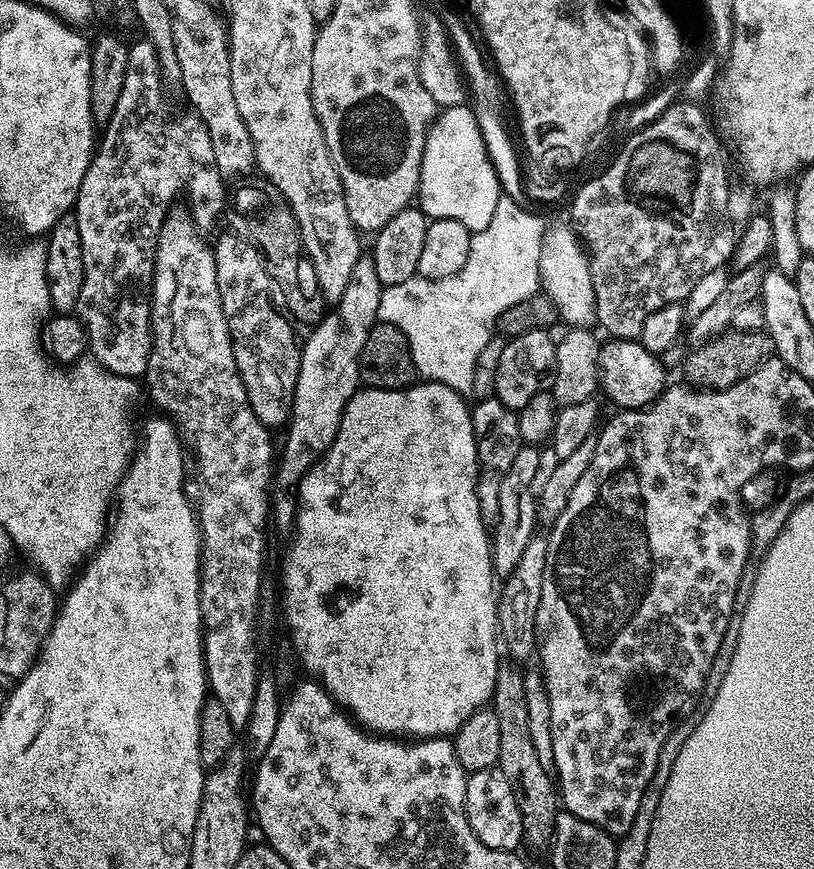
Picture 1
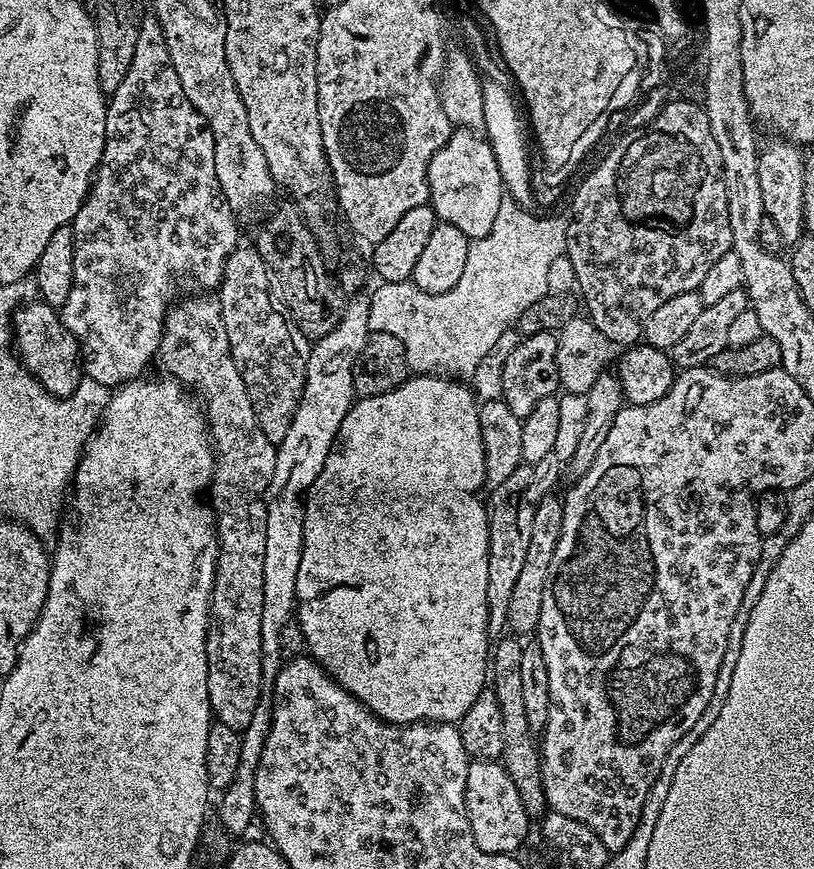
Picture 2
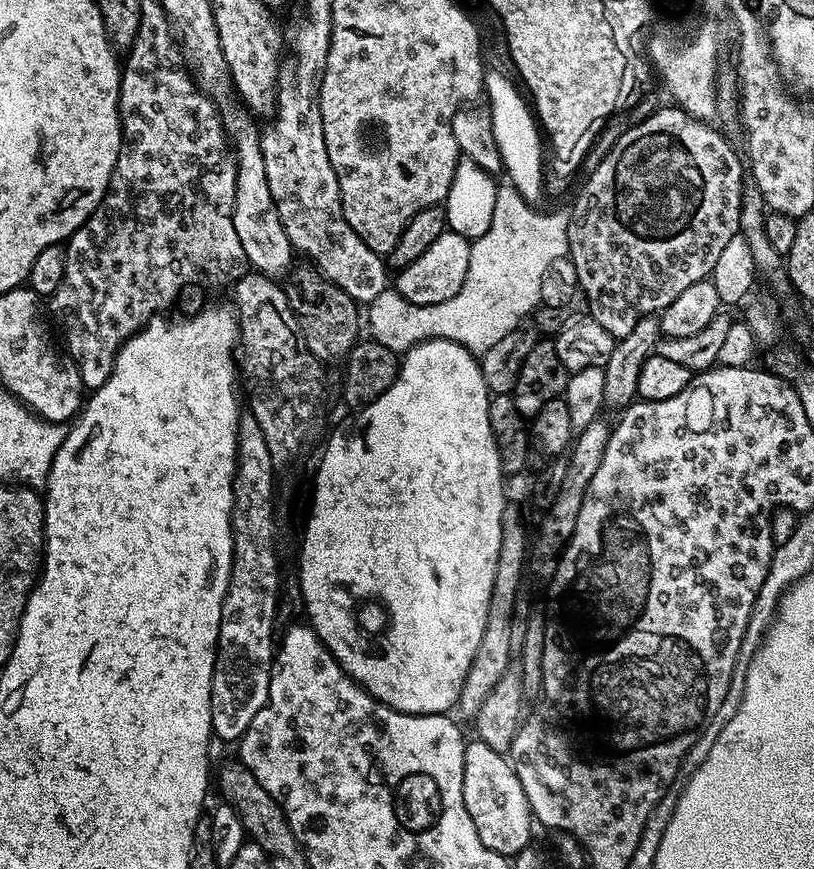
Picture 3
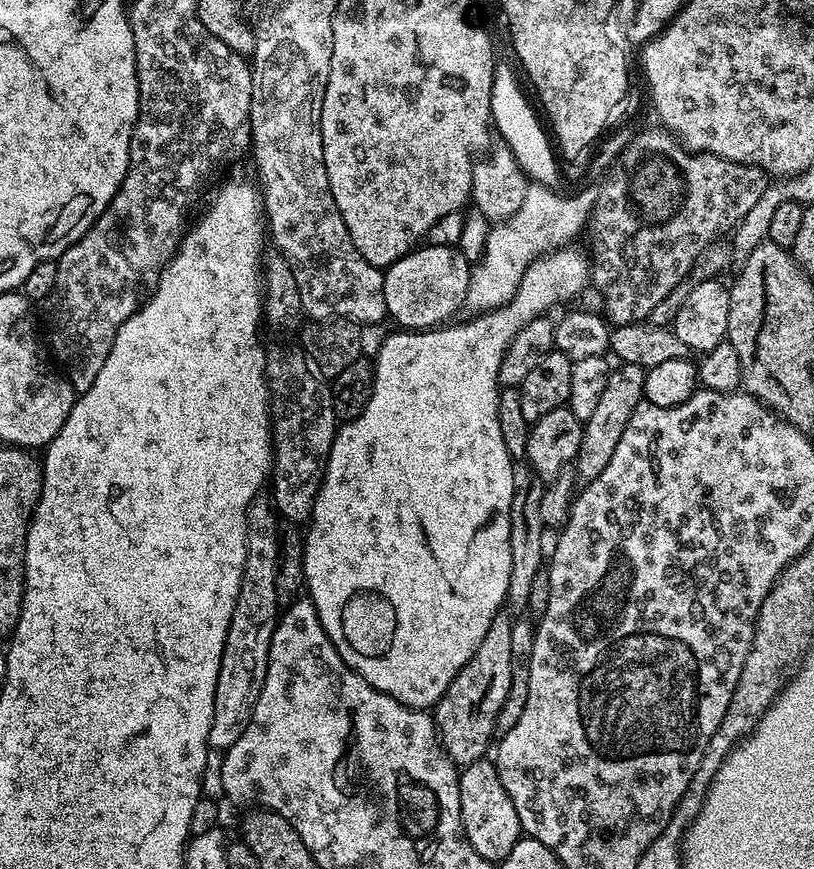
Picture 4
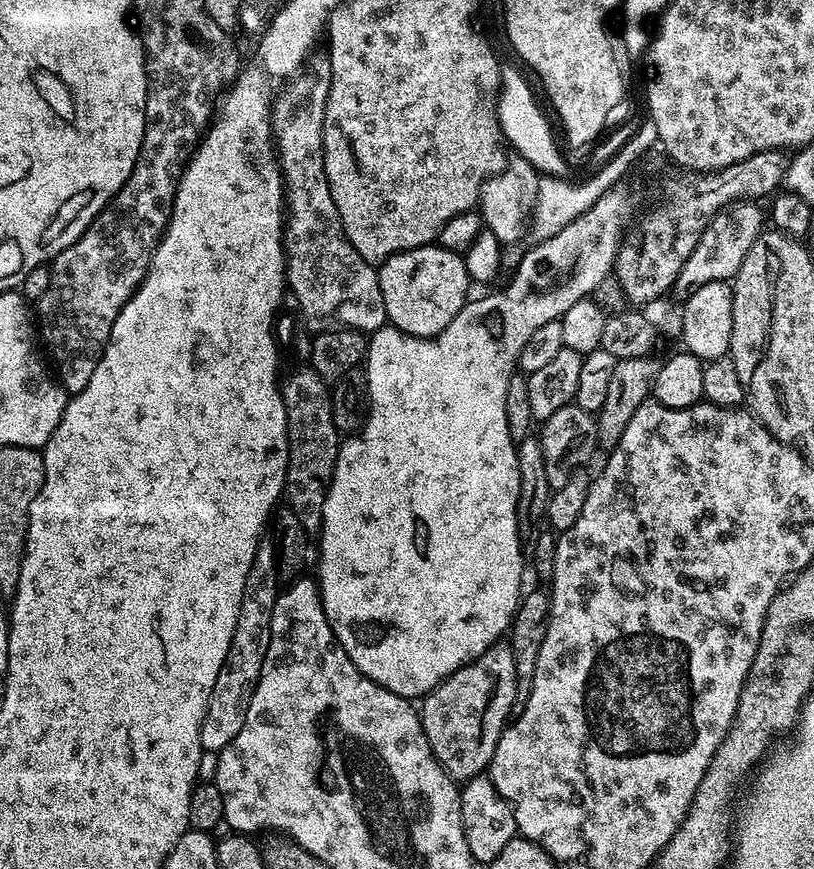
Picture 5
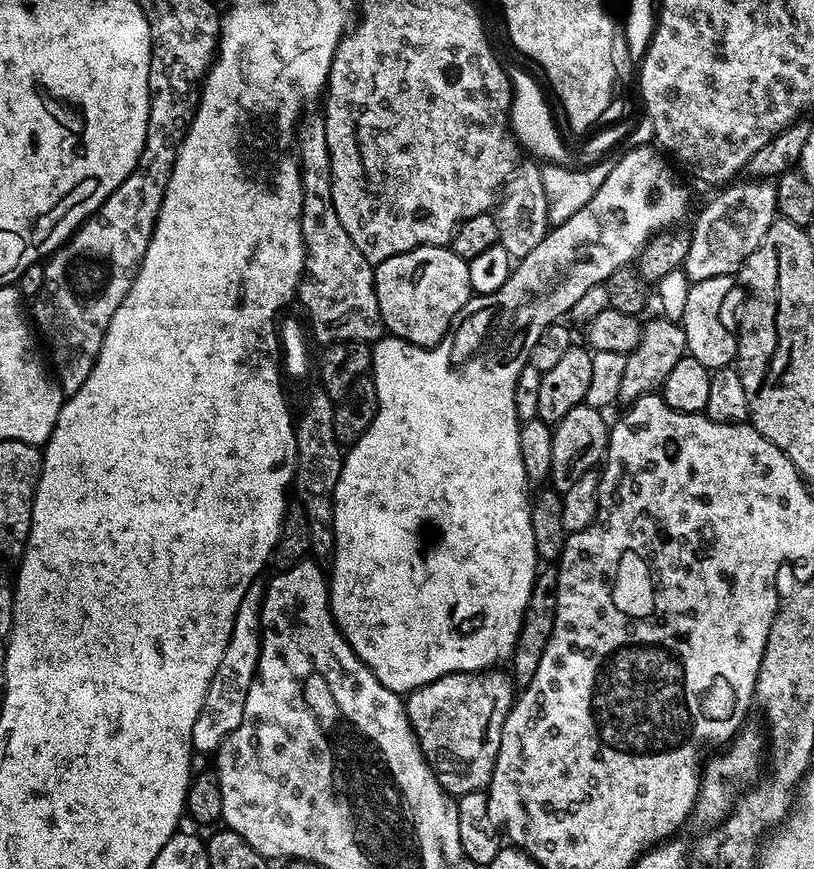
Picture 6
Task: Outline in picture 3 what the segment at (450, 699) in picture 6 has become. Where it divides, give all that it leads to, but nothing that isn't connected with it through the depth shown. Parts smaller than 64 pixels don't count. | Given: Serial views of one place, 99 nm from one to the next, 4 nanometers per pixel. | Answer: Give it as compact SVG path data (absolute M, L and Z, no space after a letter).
M512 506L505 507L502 514L502 546L498 546L498 567L494 569L494 590L490 590L490 610L486 610L486 630L482 630L482 642L478 642L478 650L474 650L474 658L470 662L470 670L462 682L462 694L458 701L458 712L468 718L474 718L482 702L494 690L494 686L502 678L502 674L510 671L513 663L513 650L510 646L510 625L514 618L514 606L522 594L520 583L526 574L526 563L530 544L524 534L524 520L520 512Z

